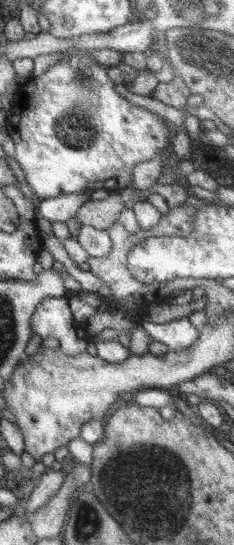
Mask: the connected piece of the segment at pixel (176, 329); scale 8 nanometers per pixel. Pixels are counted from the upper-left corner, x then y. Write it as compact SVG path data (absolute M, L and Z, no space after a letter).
M187 316L176 318L164 324L141 320L139 322L151 337L151 341L163 342L169 351L179 351L189 348L200 334L193 324L193 318Z

